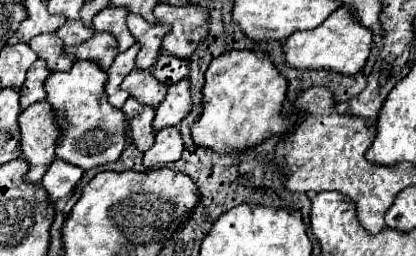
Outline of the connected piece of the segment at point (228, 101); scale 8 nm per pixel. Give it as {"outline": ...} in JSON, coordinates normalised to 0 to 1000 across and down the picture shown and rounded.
{"outline":[[[553,195],[514,227],[495,273],[486,344],[486,445],[457,492],[466,563],[524,602],[553,602],[630,563],[663,523],[683,523],[707,477],[707,461],[678,461],[673,445],[688,336],[688,305],[630,195]]]}

